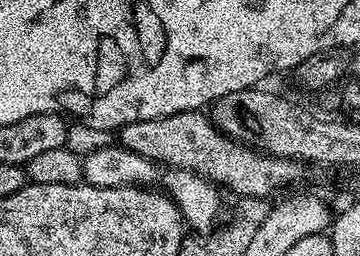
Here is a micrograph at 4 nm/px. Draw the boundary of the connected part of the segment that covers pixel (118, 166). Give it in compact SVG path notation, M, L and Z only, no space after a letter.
M113 146L113 148L96 148L89 156L83 157L84 179L83 183L99 188L131 188L133 186L152 186L159 178L159 187L178 206L180 217L184 219L193 233L207 234L217 227L220 216L221 189L193 172L187 172L181 168L162 171L161 165L153 164L152 161L142 158L142 154L134 154L130 150Z

